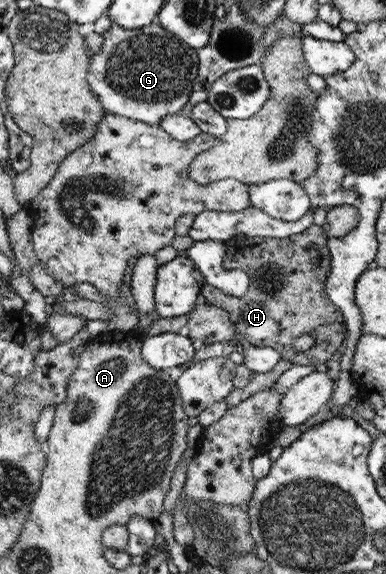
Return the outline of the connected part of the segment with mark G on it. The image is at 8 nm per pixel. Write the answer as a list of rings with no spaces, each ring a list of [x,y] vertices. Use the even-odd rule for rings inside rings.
[[[113,22],[102,35],[104,44],[93,56],[92,92],[105,101],[105,111],[149,125],[160,125],[164,117],[177,113],[191,101],[193,79],[197,77],[197,53],[160,24],[125,29]]]

